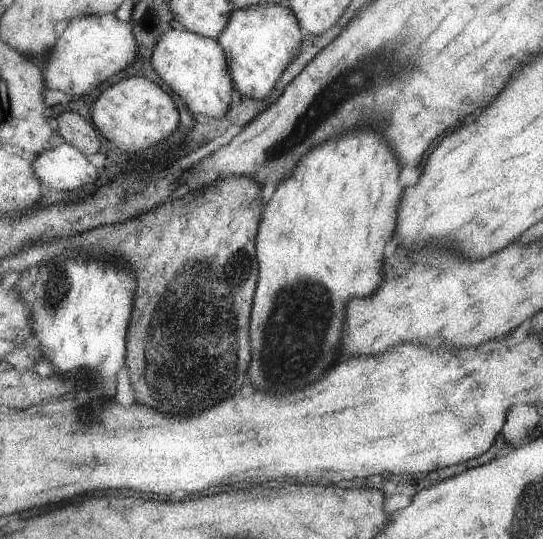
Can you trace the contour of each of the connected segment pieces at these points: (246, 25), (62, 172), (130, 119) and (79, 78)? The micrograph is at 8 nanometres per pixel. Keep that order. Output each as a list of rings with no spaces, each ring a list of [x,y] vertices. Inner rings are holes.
[[[261,4],[243,10],[237,8],[231,24],[219,36],[219,42],[227,50],[239,96],[265,102],[275,90],[275,84],[283,72],[301,54],[305,38],[307,34],[289,4]]]
[[[63,144],[33,158],[35,170],[49,190],[79,190],[99,180],[101,170],[93,166],[77,146]]]
[[[127,78],[115,84],[95,102],[93,122],[99,128],[101,136],[105,136],[109,142],[113,142],[121,152],[127,152],[129,156],[145,152],[165,142],[169,136],[175,134],[175,130],[181,124],[179,108],[175,100],[165,92],[165,88],[167,86],[151,82],[149,78]]]
[[[117,14],[105,16],[81,16],[69,22],[67,30],[59,38],[55,52],[45,64],[47,90],[61,90],[73,98],[85,98],[93,94],[109,78],[131,66],[137,56],[137,36],[133,24],[121,20]]]

